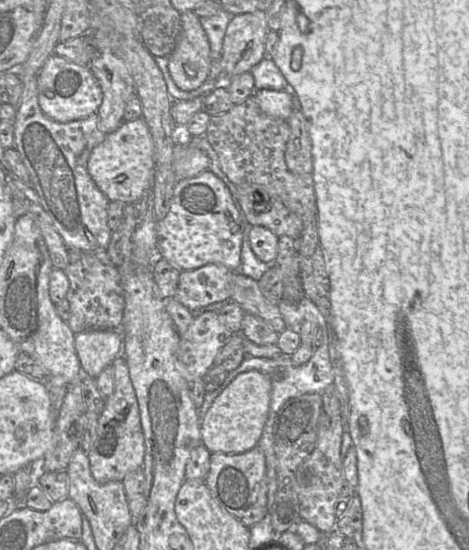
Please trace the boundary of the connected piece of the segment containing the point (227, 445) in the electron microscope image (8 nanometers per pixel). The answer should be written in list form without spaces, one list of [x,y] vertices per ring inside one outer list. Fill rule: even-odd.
[[[259,371],[240,373],[227,385],[201,419],[202,444],[211,453],[238,454],[258,446],[268,418],[271,379]]]

